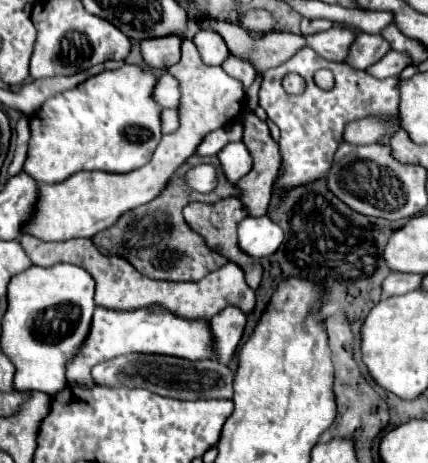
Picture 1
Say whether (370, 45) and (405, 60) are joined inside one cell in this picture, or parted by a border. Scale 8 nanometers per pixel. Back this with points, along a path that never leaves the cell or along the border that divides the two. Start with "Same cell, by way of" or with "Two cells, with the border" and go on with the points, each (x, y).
Two cells, with the border (366, 71), (366, 69), (369, 69), (371, 66), (373, 66), (373, 64), (376, 64), (379, 60), (382, 60), (383, 56), (386, 56), (392, 49)

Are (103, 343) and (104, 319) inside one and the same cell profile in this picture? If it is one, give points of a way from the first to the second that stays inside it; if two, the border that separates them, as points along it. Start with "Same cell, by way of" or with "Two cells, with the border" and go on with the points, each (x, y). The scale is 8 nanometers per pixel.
Same cell, by way of (115, 328)

